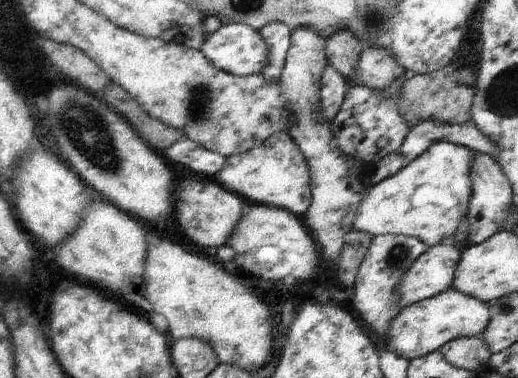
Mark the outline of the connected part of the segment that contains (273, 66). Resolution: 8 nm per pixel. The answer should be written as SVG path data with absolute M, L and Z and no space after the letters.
M270 22L263 26L259 34L265 40L265 46L269 52L267 66L263 70L259 70L259 74L267 82L277 82L290 49L291 31L281 22Z

